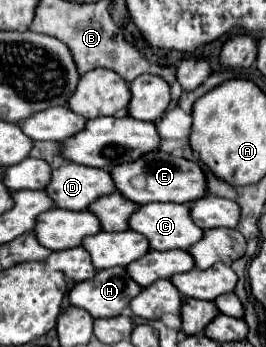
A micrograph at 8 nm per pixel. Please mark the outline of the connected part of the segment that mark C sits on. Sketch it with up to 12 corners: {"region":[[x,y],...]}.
{"region":[[140,205],[128,227],[156,251],[202,239],[188,205]]}

